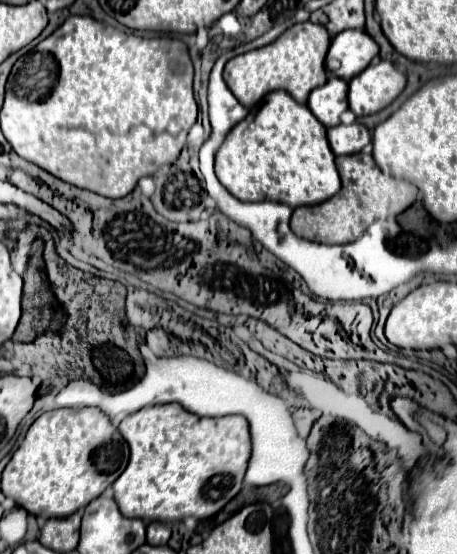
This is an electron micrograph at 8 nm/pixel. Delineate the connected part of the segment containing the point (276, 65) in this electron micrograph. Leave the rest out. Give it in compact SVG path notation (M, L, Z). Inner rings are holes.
M313 22L295 24L289 30L285 30L275 42L231 58L225 64L225 82L245 108L253 108L273 90L285 90L297 102L307 104L311 90L327 82L325 56L329 50L329 42L331 38L323 26Z

